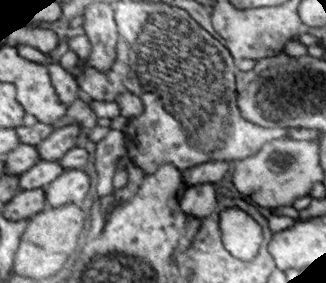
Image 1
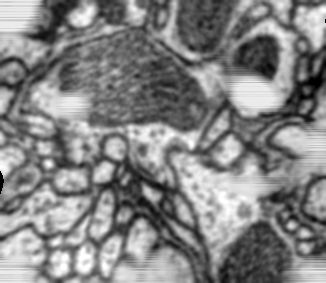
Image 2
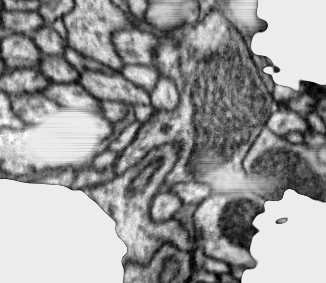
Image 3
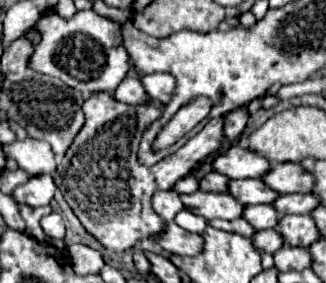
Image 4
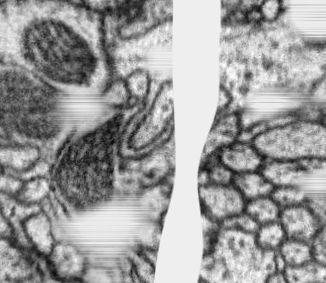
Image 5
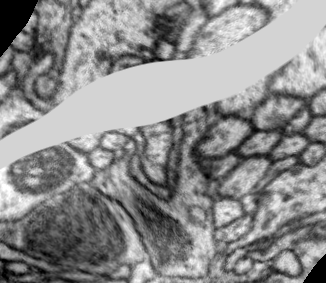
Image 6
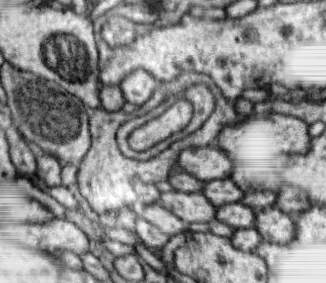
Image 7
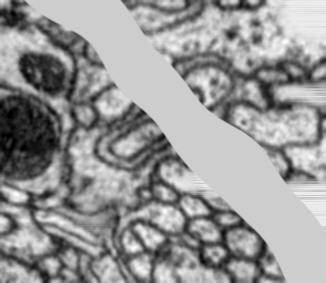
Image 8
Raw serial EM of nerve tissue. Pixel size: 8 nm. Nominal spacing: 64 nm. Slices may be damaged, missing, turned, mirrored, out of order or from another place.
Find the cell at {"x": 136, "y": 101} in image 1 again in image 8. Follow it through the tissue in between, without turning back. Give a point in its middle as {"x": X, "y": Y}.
{"x": 151, "y": 238}

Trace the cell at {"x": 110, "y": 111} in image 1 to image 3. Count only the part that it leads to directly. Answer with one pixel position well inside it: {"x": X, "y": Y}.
{"x": 143, "y": 77}

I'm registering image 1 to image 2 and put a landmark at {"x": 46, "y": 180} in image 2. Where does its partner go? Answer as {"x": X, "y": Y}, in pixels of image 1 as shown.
{"x": 55, "y": 60}

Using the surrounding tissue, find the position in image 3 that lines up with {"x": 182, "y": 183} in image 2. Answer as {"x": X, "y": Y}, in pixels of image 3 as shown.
{"x": 129, "y": 174}

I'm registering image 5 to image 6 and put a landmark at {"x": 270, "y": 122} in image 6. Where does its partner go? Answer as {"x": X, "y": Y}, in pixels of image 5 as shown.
{"x": 264, "y": 176}

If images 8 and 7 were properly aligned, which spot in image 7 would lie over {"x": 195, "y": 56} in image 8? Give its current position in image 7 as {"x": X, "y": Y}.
{"x": 177, "y": 71}

